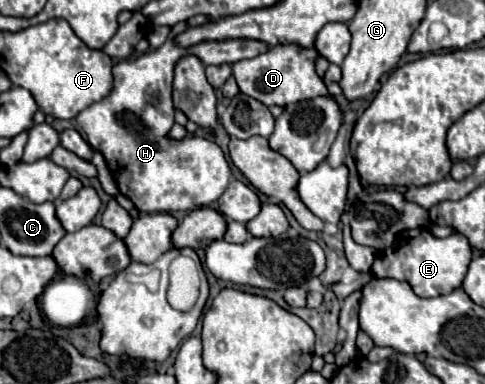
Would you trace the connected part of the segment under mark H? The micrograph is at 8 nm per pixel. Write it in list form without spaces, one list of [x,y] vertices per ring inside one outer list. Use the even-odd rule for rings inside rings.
[[[177,22],[163,46],[141,54],[133,62],[117,62],[113,66],[113,88],[109,96],[91,104],[75,118],[93,150],[99,150],[105,156],[121,194],[125,194],[139,212],[185,212],[195,206],[211,204],[225,192],[231,180],[229,164],[215,142],[197,138],[197,144],[179,144],[167,138],[167,132],[173,126],[171,84],[175,62],[187,54],[195,54],[205,66],[223,62],[233,64],[269,50],[267,44],[245,38],[201,42],[191,48],[181,48],[175,38],[183,30],[187,30],[187,22]]]

